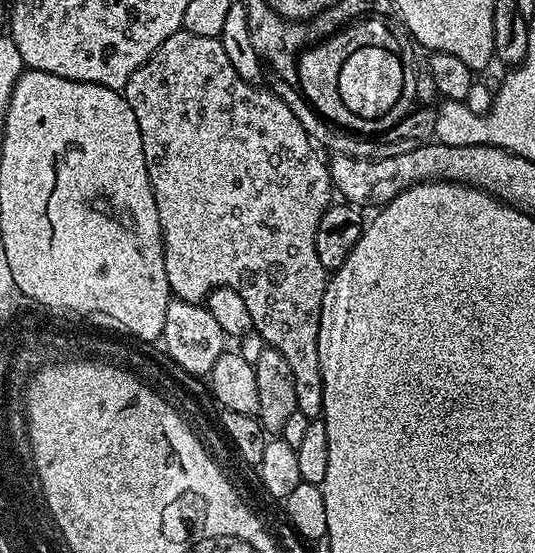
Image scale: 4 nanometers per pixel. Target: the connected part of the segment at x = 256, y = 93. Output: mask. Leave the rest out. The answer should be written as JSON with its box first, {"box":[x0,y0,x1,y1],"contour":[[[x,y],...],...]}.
{"box":[124,30,332,420],"contour":[[[179,30],[176,34],[172,34],[168,38],[164,38],[164,42],[152,54],[152,58],[148,62],[144,62],[144,66],[140,66],[140,70],[136,70],[136,74],[132,74],[132,78],[128,78],[124,95],[128,106],[132,106],[132,114],[136,114],[136,126],[140,126],[140,142],[144,146],[144,162],[148,166],[148,178],[152,186],[152,194],[156,198],[156,214],[160,214],[160,226],[162,227],[162,245],[164,246],[164,270],[168,274],[168,286],[171,293],[177,299],[184,302],[192,302],[193,304],[201,304],[206,299],[206,295],[213,288],[227,288],[228,290],[236,290],[236,294],[240,294],[240,298],[244,298],[244,303],[248,306],[248,314],[252,314],[252,322],[254,323],[253,331],[260,334],[263,338],[265,347],[280,350],[280,354],[284,354],[288,366],[292,370],[292,378],[296,378],[296,406],[301,414],[307,416],[311,420],[317,420],[322,415],[322,407],[324,406],[324,378],[320,370],[320,346],[318,339],[320,338],[320,310],[324,302],[324,294],[326,293],[326,281],[328,279],[328,269],[320,266],[320,258],[316,258],[316,226],[320,226],[320,218],[324,214],[324,210],[328,210],[328,206],[332,203],[332,185],[330,183],[330,170],[325,159],[318,157],[319,149],[316,147],[314,140],[311,139],[309,132],[298,119],[295,112],[290,109],[273,95],[269,87],[259,86],[257,84],[249,84],[235,71],[235,67],[228,62],[228,57],[224,52],[224,46],[221,45],[217,36],[201,36],[200,34],[192,34],[185,30]]]}

